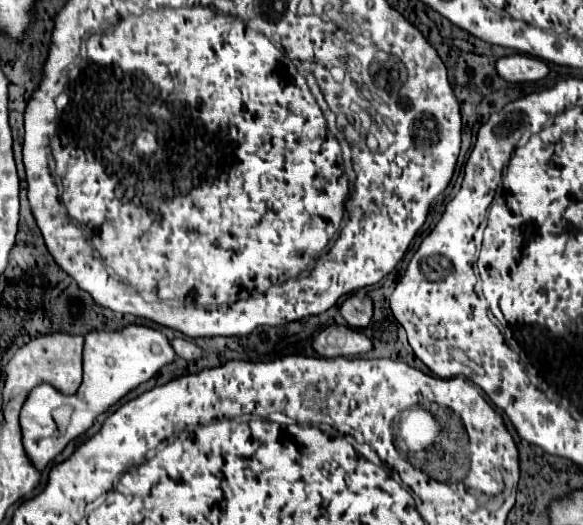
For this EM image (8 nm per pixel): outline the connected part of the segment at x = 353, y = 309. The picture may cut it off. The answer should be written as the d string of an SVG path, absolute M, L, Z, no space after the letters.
M349 297L341 305L341 315L353 329L365 329L373 317L373 303L367 297Z

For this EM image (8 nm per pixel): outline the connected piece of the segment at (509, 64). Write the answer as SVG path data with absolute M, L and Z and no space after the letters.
M509 55L501 57L495 63L495 69L501 79L509 83L527 83L527 81L539 81L549 73L549 67L529 55Z

